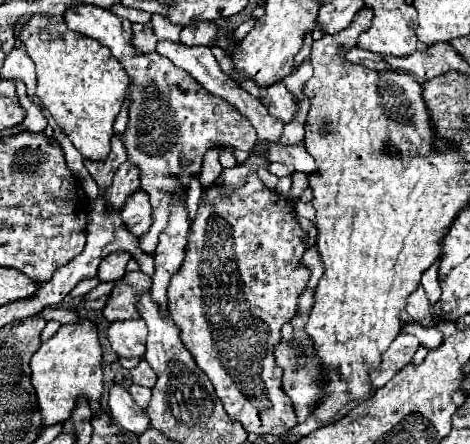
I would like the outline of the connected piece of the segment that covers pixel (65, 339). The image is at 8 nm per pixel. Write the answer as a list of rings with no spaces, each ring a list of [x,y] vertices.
[[[80,318],[76,324],[62,324],[58,332],[34,352],[30,368],[32,368],[32,386],[36,390],[38,408],[42,414],[42,428],[56,422],[66,422],[82,396],[88,400],[92,414],[104,410],[102,408],[104,386],[102,386],[100,362],[102,362],[102,348],[98,342],[98,332],[96,326],[86,318]]]

